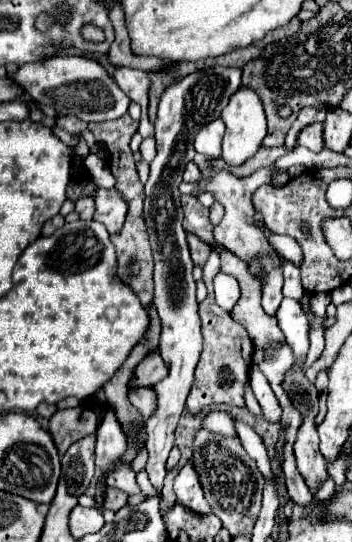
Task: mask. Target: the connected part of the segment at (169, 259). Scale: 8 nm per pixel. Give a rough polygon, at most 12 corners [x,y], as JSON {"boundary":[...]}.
{"boundary":[[242,68],[166,88],[144,220],[168,378],[146,420],[160,492],[202,352],[178,184],[194,136],[220,118]]}

